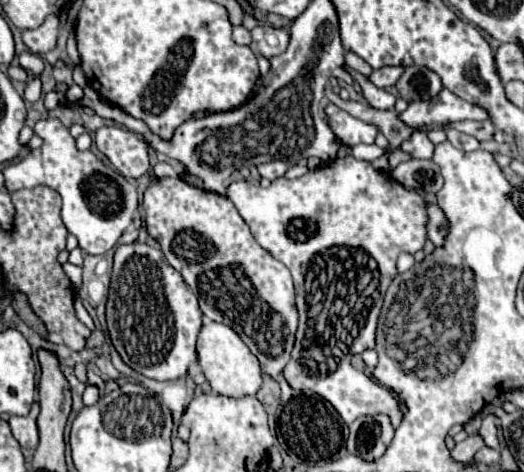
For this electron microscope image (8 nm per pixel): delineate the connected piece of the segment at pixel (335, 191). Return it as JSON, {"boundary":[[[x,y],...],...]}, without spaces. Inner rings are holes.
{"boundary":[[[353,155],[333,159],[325,167],[317,167],[299,179],[279,177],[267,189],[261,185],[253,185],[251,181],[233,181],[227,187],[227,197],[235,203],[255,241],[271,251],[275,259],[283,261],[295,281],[299,329],[291,361],[283,371],[287,383],[293,389],[311,389],[313,393],[327,399],[345,423],[351,423],[361,415],[387,413],[391,417],[391,423],[397,427],[403,417],[397,397],[389,389],[377,385],[363,371],[357,371],[351,365],[351,357],[355,349],[363,349],[363,341],[359,343],[357,337],[375,337],[377,317],[383,305],[385,291],[397,275],[395,263],[399,253],[415,253],[423,249],[423,243],[427,239],[427,203],[423,201],[423,197],[415,191],[407,191],[391,175],[373,169],[369,161],[359,161]]]}

